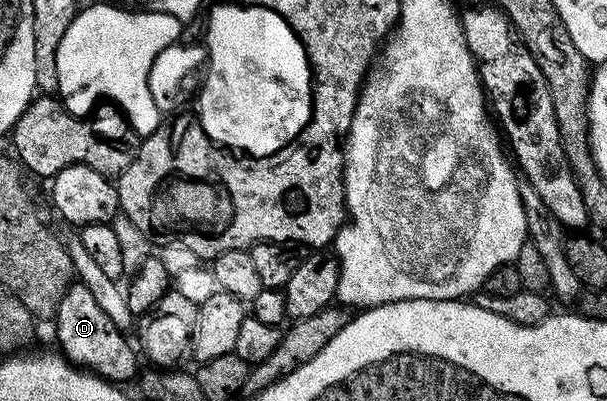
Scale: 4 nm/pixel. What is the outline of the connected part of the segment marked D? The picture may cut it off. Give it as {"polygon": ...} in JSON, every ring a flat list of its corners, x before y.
{"polygon":[[81,282,71,283,70,289,64,294,64,298,60,298,60,306,54,315,52,327,54,327,55,334,58,335,59,346,57,345,57,347,60,349,61,355,65,356,71,364,83,370,89,370,94,375,101,376,102,379,111,382,123,382,122,380,130,379,133,381,139,375,139,353,136,351,136,348,136,353,134,353,133,346,126,341,126,337,128,337,127,333,119,329,115,322,112,322,112,319,109,318,108,314,96,302,95,295,91,293,88,286]]}

